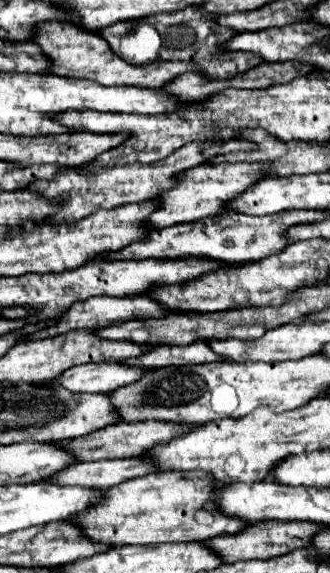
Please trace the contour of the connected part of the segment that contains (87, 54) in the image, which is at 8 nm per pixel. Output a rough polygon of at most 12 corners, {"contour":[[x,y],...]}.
{"contour":[[68,22],[34,40],[50,74],[104,86],[160,88],[190,62],[132,66],[106,40]]}

